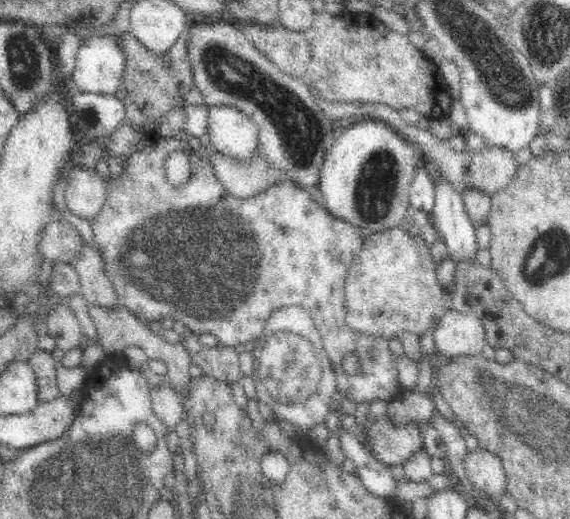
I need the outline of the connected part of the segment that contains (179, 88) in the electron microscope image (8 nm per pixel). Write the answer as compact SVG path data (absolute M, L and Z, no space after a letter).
M125 32L119 35L125 50L125 73L123 73L123 84L126 89L126 96L123 98L125 104L125 119L122 125L109 135L104 141L105 154L107 156L125 156L125 159L145 147L152 140L159 137L163 117L173 109L184 109L187 105L187 93L194 89L194 75L189 59L189 38L183 35L173 45L173 49L164 55L153 55L130 33Z

